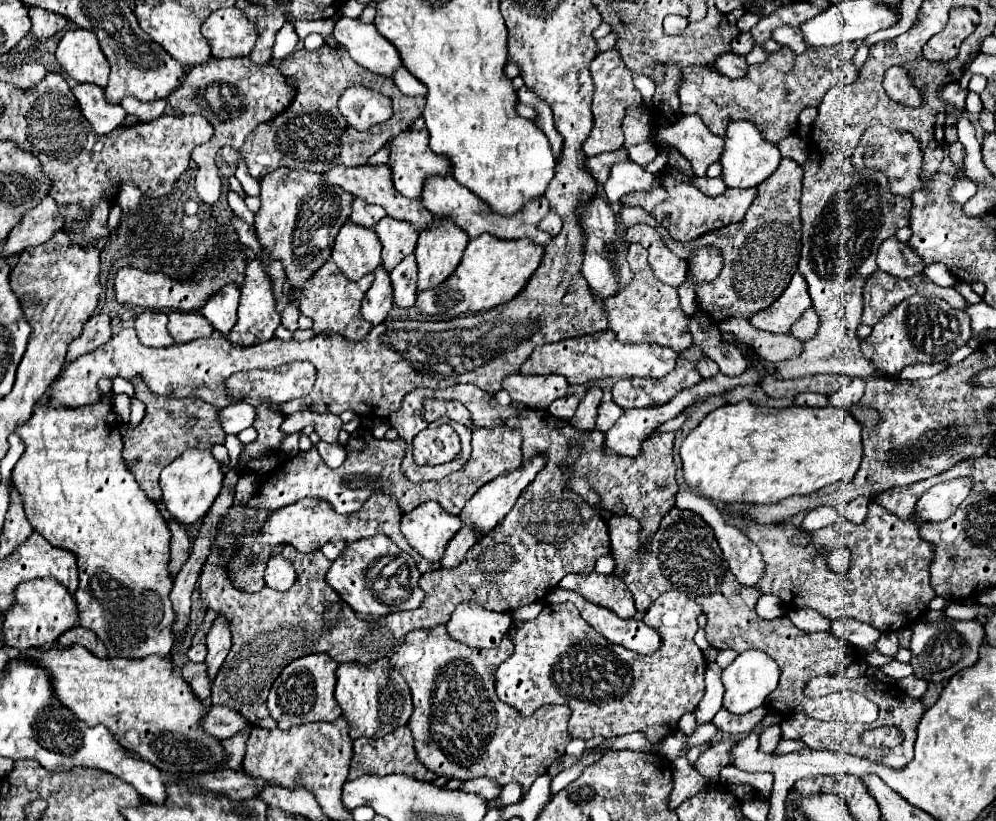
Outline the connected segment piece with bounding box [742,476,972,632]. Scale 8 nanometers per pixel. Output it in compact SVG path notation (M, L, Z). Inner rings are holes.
M966 476L940 482L932 486L914 506L914 518L906 520L898 518L890 510L884 510L884 506L880 506L878 500L872 498L866 524L856 526L840 518L832 526L814 532L814 538L806 548L794 548L790 544L790 536L802 528L790 524L754 524L744 518L742 530L760 548L766 562L766 574L756 584L756 588L762 594L780 596L786 606L812 608L830 620L856 618L878 628L880 632L898 630L906 626L906 620L908 626L912 622L916 624L916 618L920 620L922 616L922 602L926 614L926 604L936 596L930 586L928 570L932 562L932 548L918 536L918 528L920 524L930 520L942 522L950 518L950 514L964 502L970 490L972 482ZM842 544L850 546L852 550L850 570L834 574L828 570L826 558ZM818 546L826 548L822 556L816 552ZM798 596L802 596L802 602L794 602Z

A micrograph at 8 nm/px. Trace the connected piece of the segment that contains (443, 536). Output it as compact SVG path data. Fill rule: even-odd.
M424 502L416 510L402 516L402 534L424 558L438 562L446 550L446 542L462 528L458 516L446 514L438 502Z

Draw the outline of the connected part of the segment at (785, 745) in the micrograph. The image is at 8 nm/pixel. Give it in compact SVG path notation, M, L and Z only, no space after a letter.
M780 740L775 753L788 754L794 752L794 750L802 750L802 748L806 748L806 744L802 740Z

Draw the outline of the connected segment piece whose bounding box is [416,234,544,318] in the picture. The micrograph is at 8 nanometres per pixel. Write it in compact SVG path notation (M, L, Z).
M482 234L468 242L460 266L444 284L418 294L416 308L422 314L446 312L448 318L454 318L460 314L474 314L506 304L526 286L534 270L540 266L542 256L544 256L544 246L532 244L528 238L498 240L490 234Z

